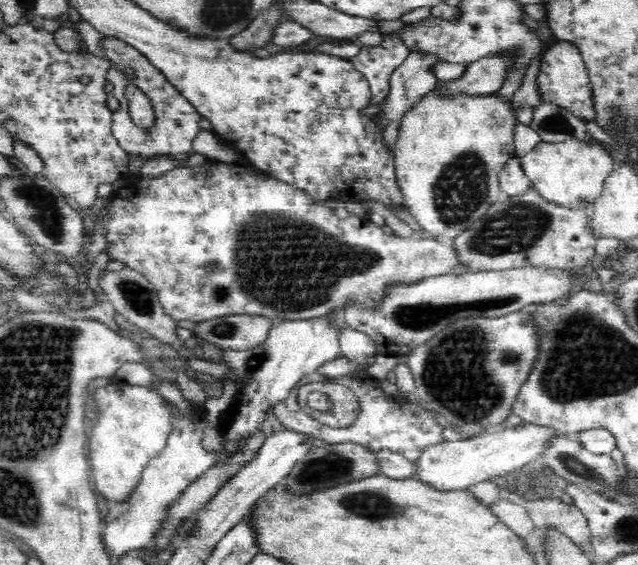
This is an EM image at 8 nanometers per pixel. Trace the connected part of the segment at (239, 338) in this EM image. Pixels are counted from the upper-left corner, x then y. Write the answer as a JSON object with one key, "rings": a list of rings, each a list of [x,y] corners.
{"rings":[[[227,315],[192,324],[191,329],[207,342],[224,350],[247,350],[267,340],[276,321],[255,315]]]}

